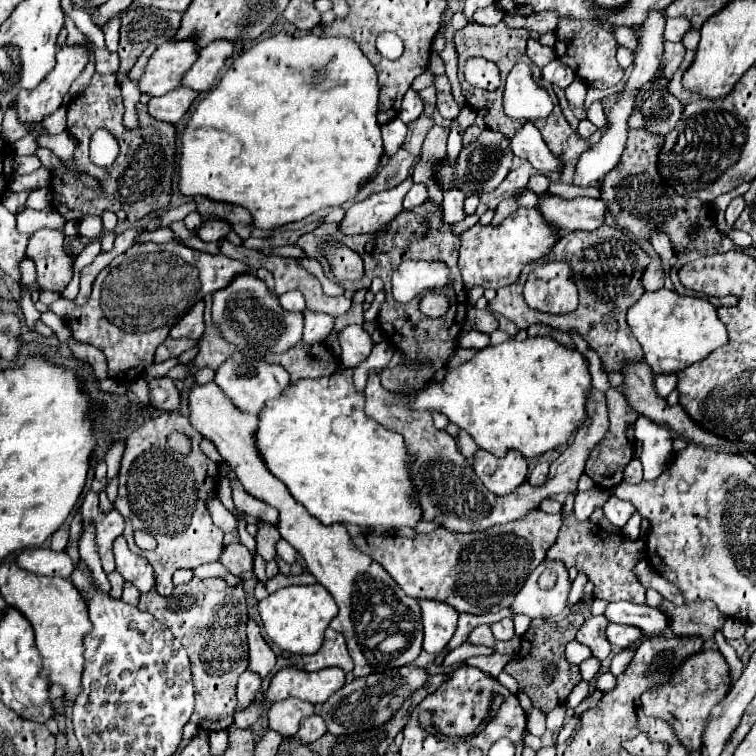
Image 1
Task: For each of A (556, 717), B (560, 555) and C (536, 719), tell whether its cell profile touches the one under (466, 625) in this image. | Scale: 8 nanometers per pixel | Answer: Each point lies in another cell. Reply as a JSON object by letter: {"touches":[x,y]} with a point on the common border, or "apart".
{"A":"apart","B":"apart","C":"apart"}

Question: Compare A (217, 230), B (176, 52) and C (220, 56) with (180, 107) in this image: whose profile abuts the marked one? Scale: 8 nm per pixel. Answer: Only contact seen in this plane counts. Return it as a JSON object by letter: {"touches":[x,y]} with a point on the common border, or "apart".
{"A":"apart","B":{"touches":[165,93]},"C":{"touches":[190,89]}}

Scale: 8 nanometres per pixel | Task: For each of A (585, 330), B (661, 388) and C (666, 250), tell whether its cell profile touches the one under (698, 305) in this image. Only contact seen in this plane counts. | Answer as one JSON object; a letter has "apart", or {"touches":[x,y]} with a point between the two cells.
{"A":{"touches":[630,328]},"B":{"touches":[664,373]},"C":"apart"}

